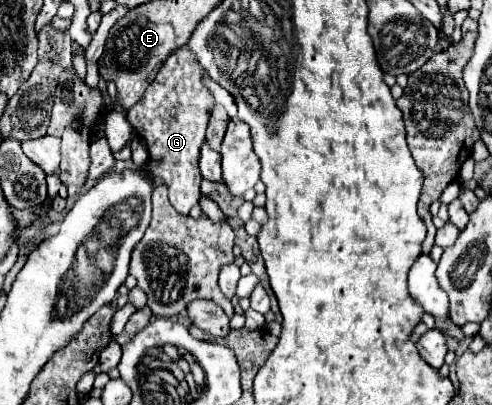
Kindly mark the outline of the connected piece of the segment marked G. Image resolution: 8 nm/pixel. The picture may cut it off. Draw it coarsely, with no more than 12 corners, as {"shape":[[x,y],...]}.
{"shape":[[189,45],[127,111],[171,205],[201,199],[215,107]]}

